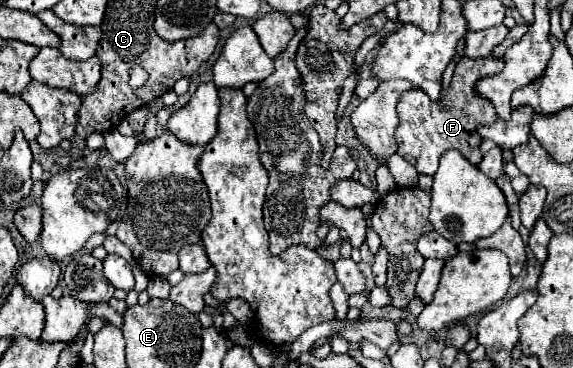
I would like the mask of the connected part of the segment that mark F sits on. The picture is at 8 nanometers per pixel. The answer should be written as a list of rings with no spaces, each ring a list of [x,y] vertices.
[[[495,56],[471,60],[461,58],[457,62],[457,68],[453,72],[453,80],[449,84],[449,90],[443,94],[439,102],[431,102],[421,90],[407,90],[401,94],[397,102],[397,114],[399,114],[399,126],[395,130],[397,140],[397,154],[405,160],[411,160],[417,172],[433,176],[439,166],[439,158],[445,150],[457,148],[471,164],[481,162],[481,136],[477,128],[487,122],[495,122],[497,112],[495,106],[489,104],[487,98],[479,96],[475,92],[475,84],[479,78],[489,74],[499,74],[503,70],[503,62]]]

